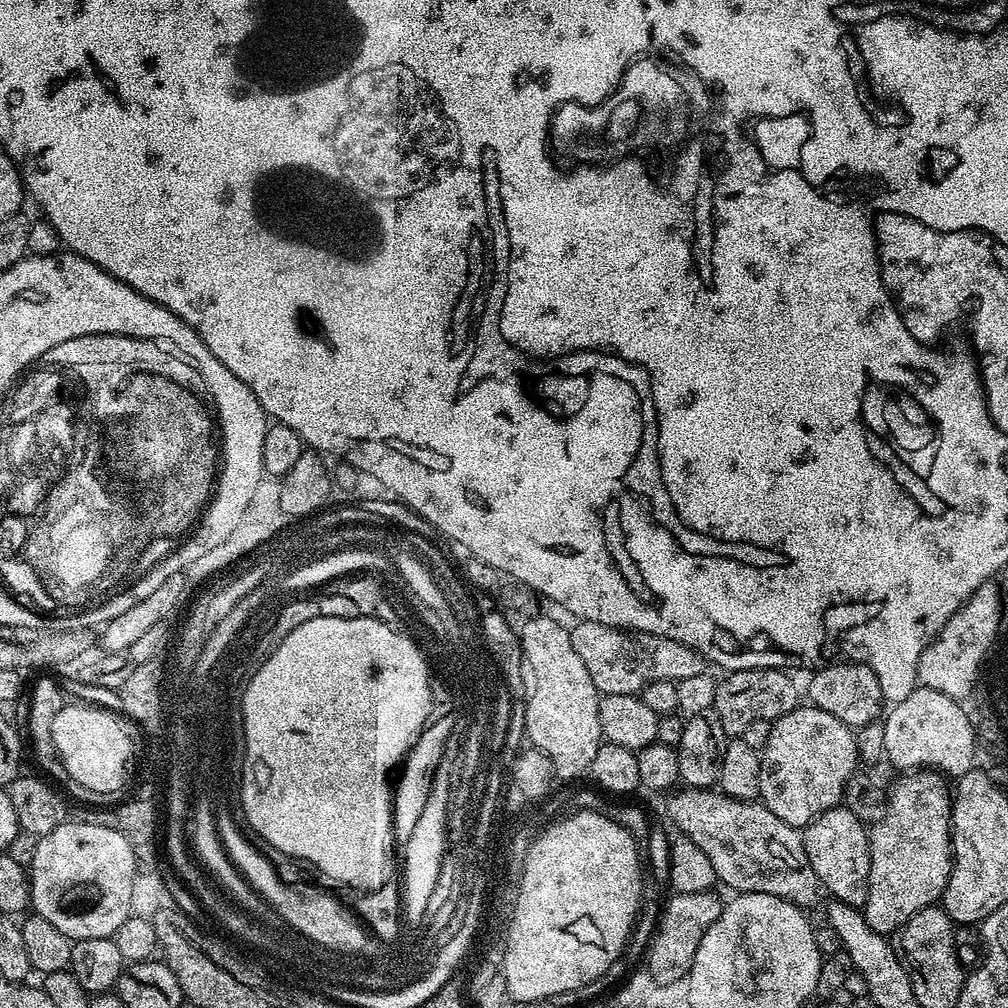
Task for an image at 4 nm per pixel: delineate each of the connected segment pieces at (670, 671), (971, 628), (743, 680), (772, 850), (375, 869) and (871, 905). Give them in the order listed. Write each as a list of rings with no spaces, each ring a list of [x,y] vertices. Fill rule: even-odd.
[[[576,620],[573,625],[570,631],[574,650],[586,665],[586,671],[590,673],[590,682],[594,682],[597,692],[605,696],[610,694],[634,696],[659,680],[679,682],[706,671],[704,656],[695,652],[690,646],[682,646],[682,642],[674,642],[658,634],[611,628],[602,622]]]
[[[989,582],[978,586],[978,590],[974,590],[969,600],[948,619],[943,630],[924,647],[924,653],[920,656],[916,670],[916,679],[923,687],[944,694],[951,692],[951,696],[968,691],[973,673],[976,672],[977,661],[984,660],[989,655],[988,647],[995,642],[996,631],[1000,628],[1000,592],[994,585],[995,583]]]
[[[751,668],[729,672],[716,686],[711,711],[718,714],[718,722],[722,722],[725,737],[743,737],[746,726],[763,720],[777,720],[780,716],[790,714],[801,707],[802,692],[796,689],[787,671],[778,668]]]
[[[681,787],[667,797],[668,816],[675,831],[690,838],[714,866],[717,881],[733,893],[774,894],[805,910],[821,891],[820,879],[806,858],[801,833],[762,802],[735,800],[719,790]],[[673,795],[673,796],[672,796]],[[672,796],[672,797],[671,797]]]
[[[322,614],[313,620],[302,622],[277,648],[269,654],[266,662],[253,673],[244,687],[240,701],[240,713],[243,716],[244,773],[238,778],[240,804],[244,807],[244,816],[255,835],[266,838],[270,846],[278,846],[286,854],[303,860],[305,865],[317,868],[324,876],[337,880],[337,885],[361,888],[363,892],[378,890],[389,883],[388,863],[392,860],[394,841],[392,835],[393,789],[388,788],[388,775],[401,767],[402,761],[413,744],[429,723],[428,711],[432,708],[434,697],[431,694],[429,663],[421,652],[419,644],[411,635],[403,636],[395,632],[392,624],[384,624],[368,615],[354,618],[326,618]]]
[[[912,770],[904,776],[892,792],[887,793],[883,816],[871,825],[868,833],[870,846],[870,874],[868,893],[862,909],[870,930],[894,934],[918,910],[933,907],[943,897],[952,873],[952,798],[950,784],[941,773],[931,770]]]

